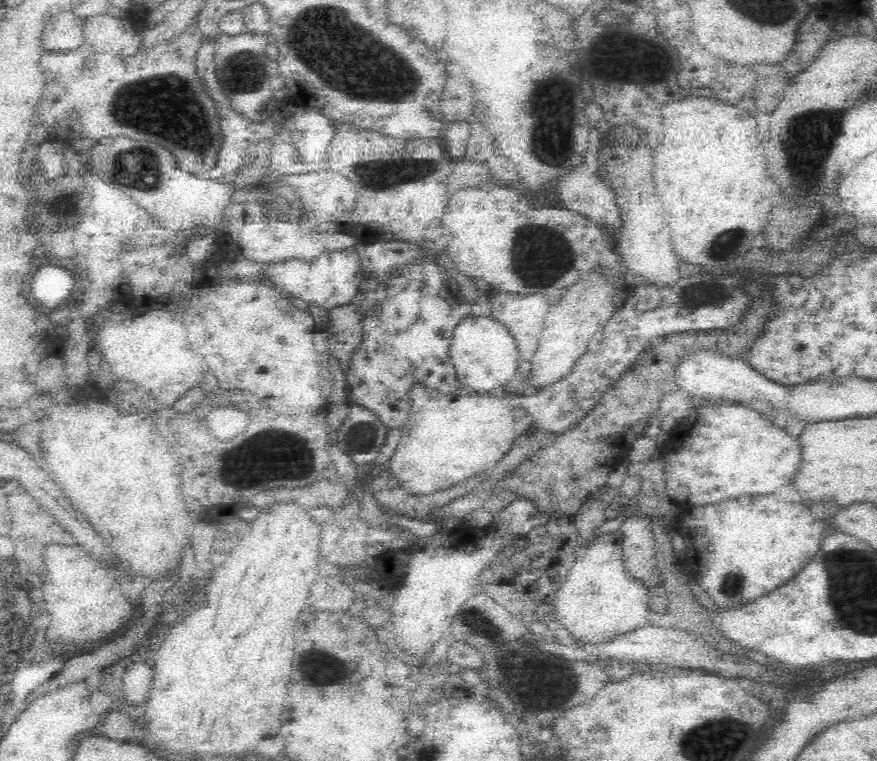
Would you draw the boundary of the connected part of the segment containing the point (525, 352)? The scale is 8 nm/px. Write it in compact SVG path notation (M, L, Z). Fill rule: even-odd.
M495 291L488 294L496 294L492 300L481 300L480 308L482 308L482 302L486 306L494 304L494 318L498 322L502 322L508 332L516 338L516 344L518 344L518 354L520 354L520 360L530 360L536 352L536 340L540 336L540 328L542 328L542 322L548 314L548 300L542 296L542 294L536 294L536 296L510 296L510 294L498 294Z

